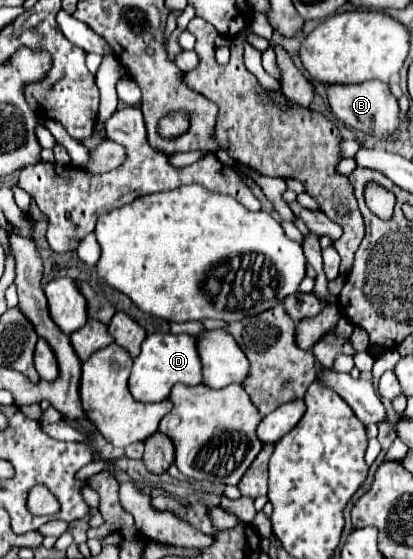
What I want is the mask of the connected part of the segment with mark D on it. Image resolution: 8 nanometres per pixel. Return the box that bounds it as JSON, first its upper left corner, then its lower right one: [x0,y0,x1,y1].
[129,334,203,402]

